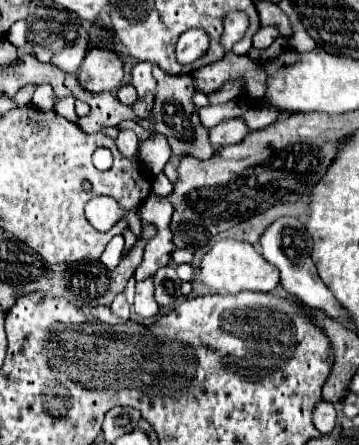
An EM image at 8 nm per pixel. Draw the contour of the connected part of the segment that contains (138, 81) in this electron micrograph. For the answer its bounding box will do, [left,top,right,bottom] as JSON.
[132,62,156,94]

